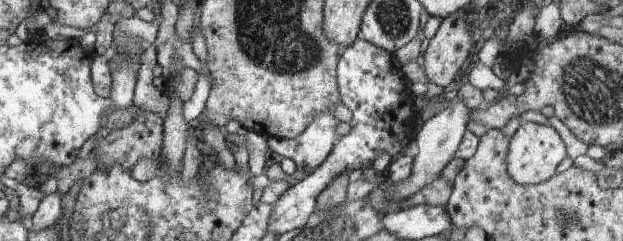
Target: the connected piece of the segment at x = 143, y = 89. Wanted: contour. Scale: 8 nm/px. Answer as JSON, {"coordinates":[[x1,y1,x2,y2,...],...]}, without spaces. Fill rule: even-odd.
{"coordinates":[[146,44,140,58,140,70,137,72,135,88,135,106,143,111,151,111,166,117,169,99,164,97,164,92,153,86,153,68,157,66,157,51,153,44]]}

